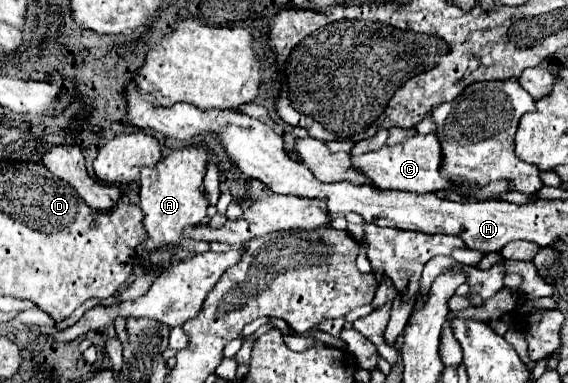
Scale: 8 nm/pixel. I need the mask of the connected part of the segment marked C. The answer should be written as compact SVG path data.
M415 134L407 142L395 146L383 146L381 150L367 152L361 156L351 156L351 166L365 174L377 188L383 190L409 191L418 194L435 192L441 188L459 190L439 174L441 166L441 146L435 134Z

